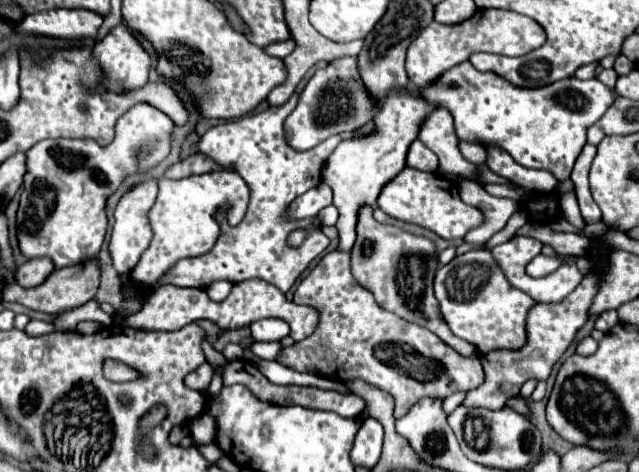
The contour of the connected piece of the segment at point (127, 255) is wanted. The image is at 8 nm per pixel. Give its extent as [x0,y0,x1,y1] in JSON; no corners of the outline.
[109,181,157,275]

